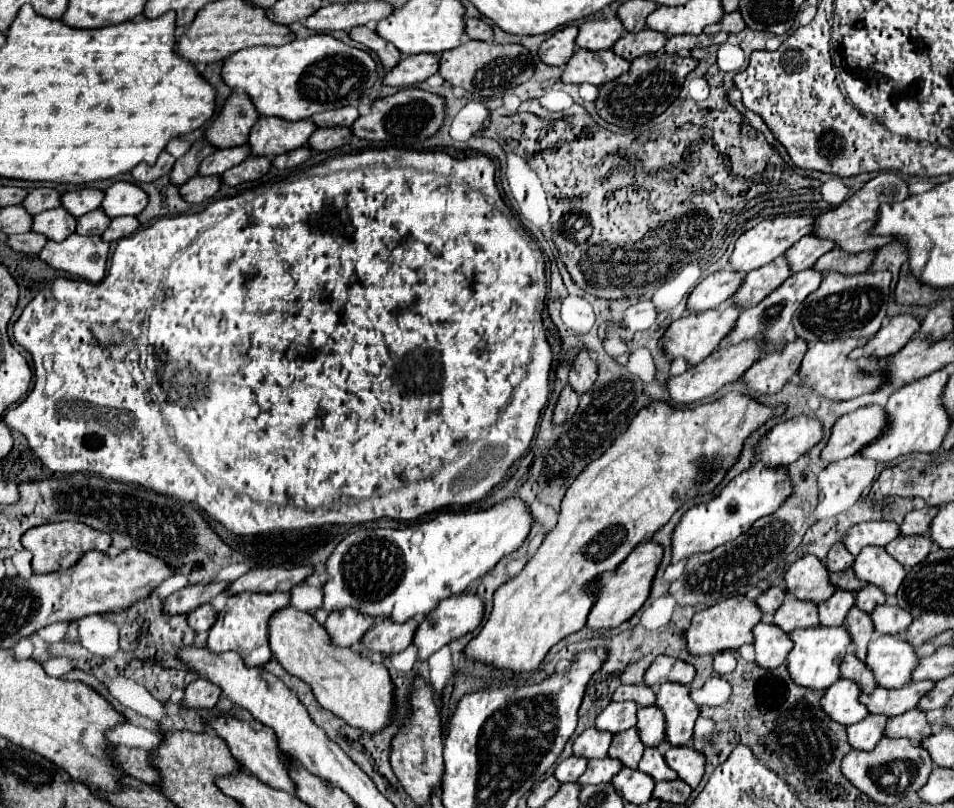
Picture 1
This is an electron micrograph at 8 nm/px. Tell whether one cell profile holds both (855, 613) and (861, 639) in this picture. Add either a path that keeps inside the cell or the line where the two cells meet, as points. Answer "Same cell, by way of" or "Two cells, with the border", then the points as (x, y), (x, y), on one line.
Same cell, by way of (858, 637)

